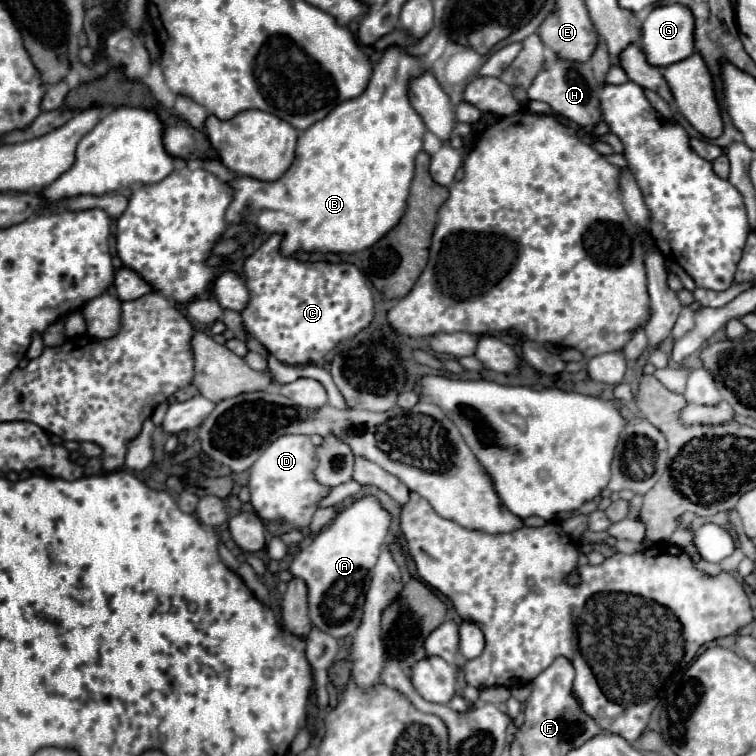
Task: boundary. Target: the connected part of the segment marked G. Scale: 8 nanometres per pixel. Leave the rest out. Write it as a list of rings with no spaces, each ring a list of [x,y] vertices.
[[[669,4],[669,6],[657,6],[653,12],[645,18],[641,26],[641,50],[651,66],[663,68],[675,62],[685,60],[687,56],[693,54],[693,16],[689,8],[681,4]]]

